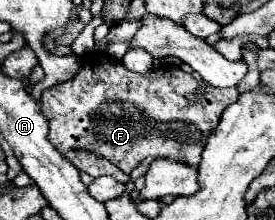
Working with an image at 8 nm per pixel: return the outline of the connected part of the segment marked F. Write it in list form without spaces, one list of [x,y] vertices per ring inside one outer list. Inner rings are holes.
[[[88,54],[82,58],[82,70],[72,80],[42,92],[40,106],[48,118],[48,140],[52,140],[60,154],[66,154],[68,150],[88,150],[130,174],[148,156],[174,158],[190,166],[198,166],[200,154],[204,150],[204,138],[218,124],[220,112],[228,104],[236,102],[238,96],[240,94],[236,88],[216,88],[210,84],[200,88],[192,74],[186,74],[176,66],[162,66],[158,72],[154,72],[154,76],[148,76],[130,72],[122,62],[116,62],[110,56]],[[198,90],[202,90],[200,98],[196,98]]]

